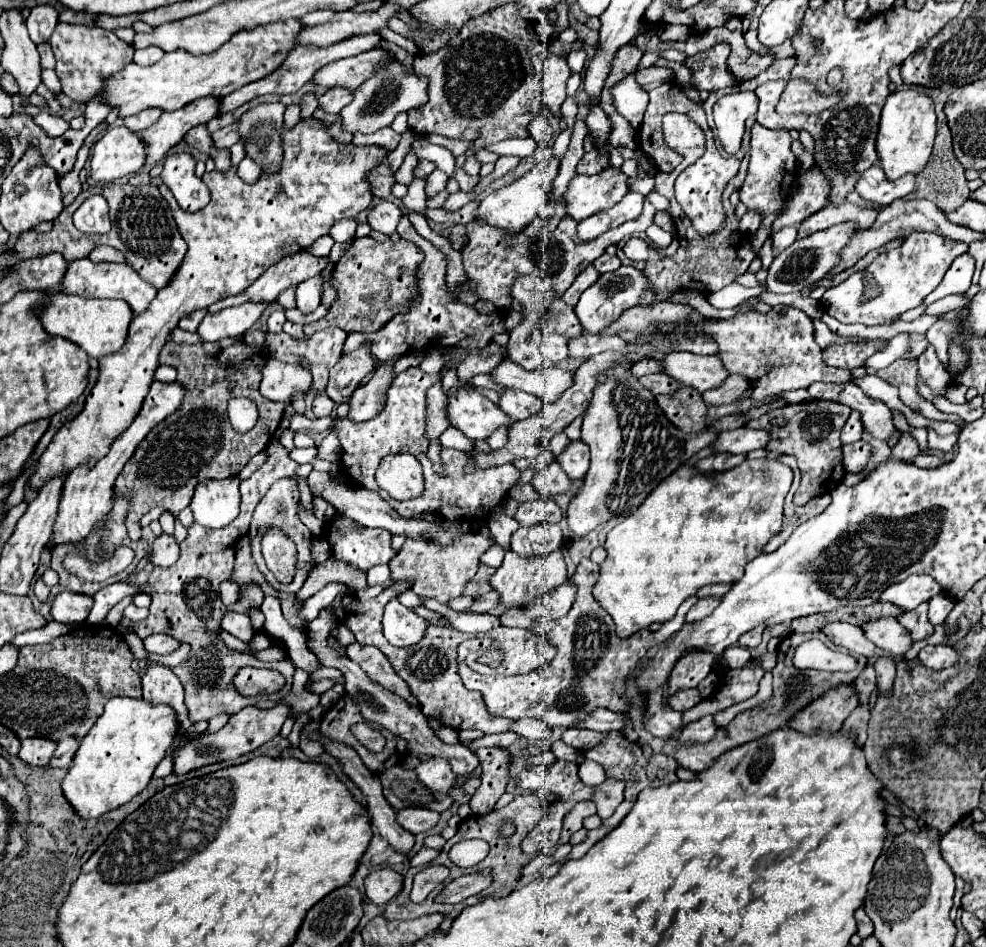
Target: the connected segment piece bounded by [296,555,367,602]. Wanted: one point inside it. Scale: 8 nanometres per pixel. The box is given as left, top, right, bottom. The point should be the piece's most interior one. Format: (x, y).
(330, 571)

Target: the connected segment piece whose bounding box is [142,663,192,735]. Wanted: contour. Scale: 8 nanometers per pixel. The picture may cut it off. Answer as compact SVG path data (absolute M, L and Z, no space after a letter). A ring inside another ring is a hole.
M152 663L146 671L146 675L142 677L142 697L148 703L154 705L168 705L172 707L172 711L176 713L178 719L178 735L188 733L190 729L190 719L188 719L188 711L184 707L184 693L182 693L182 685L178 681L178 677L174 677L174 673L166 667L166 665L158 665Z

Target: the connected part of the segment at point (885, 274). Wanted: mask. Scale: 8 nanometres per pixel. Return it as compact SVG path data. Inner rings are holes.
M912 233L898 249L880 253L864 271L852 273L844 283L826 289L820 303L840 323L890 325L904 311L922 305L924 297L938 287L950 263L966 251L968 245L962 241L952 241L936 233Z

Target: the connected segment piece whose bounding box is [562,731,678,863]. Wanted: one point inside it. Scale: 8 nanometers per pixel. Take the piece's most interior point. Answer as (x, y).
(614, 752)

